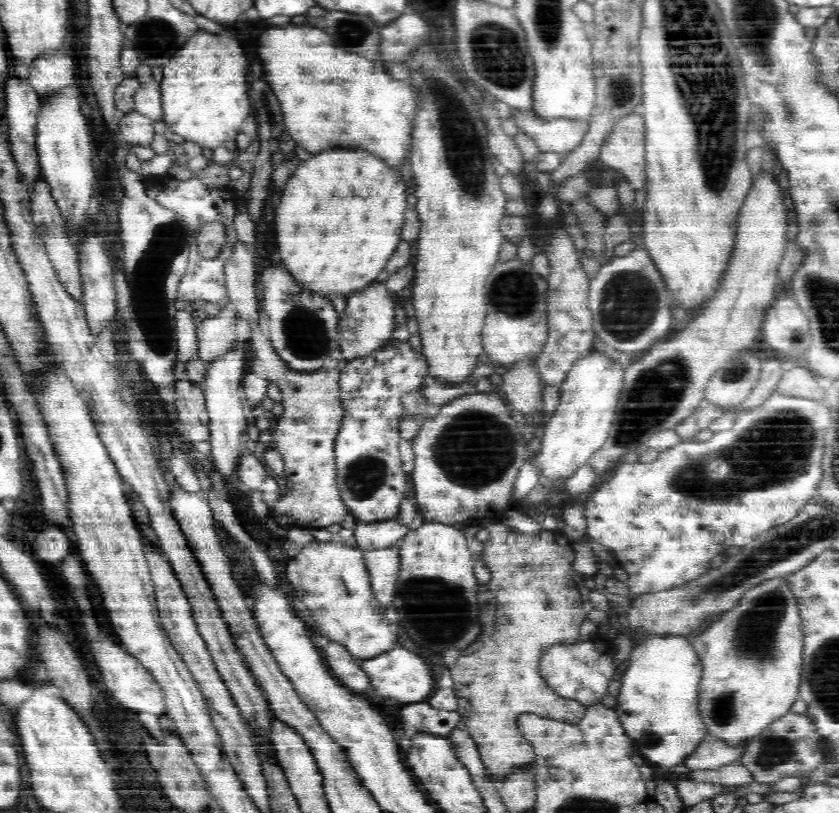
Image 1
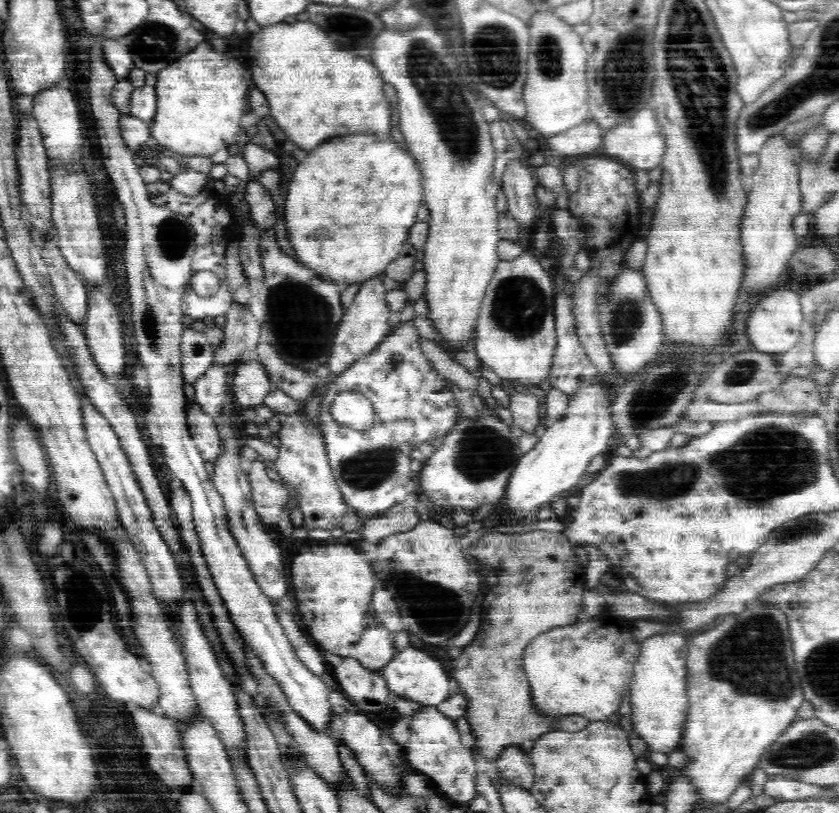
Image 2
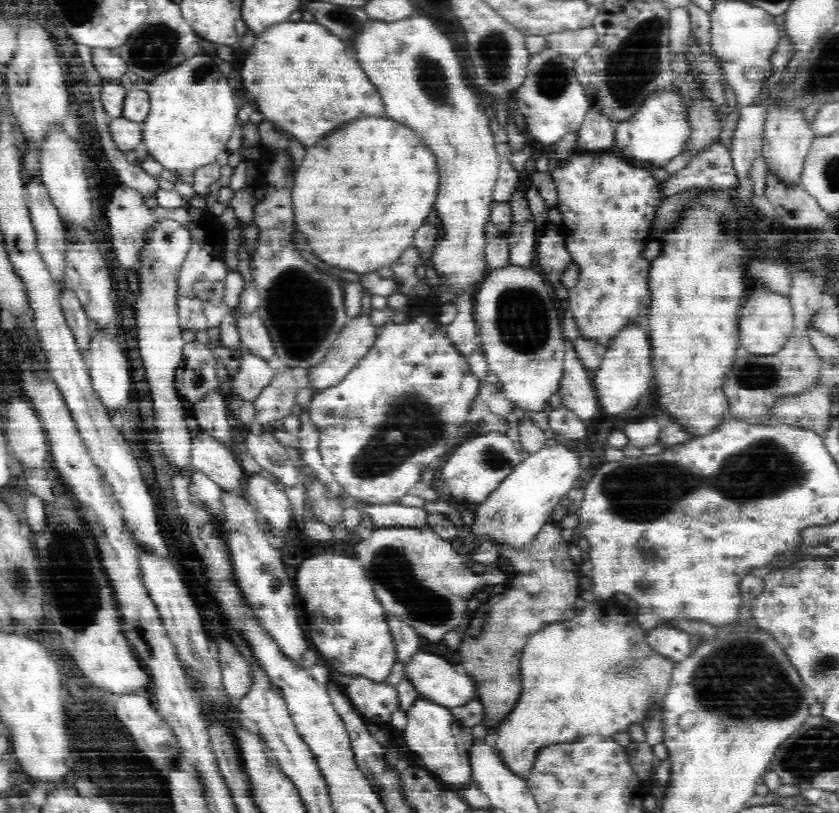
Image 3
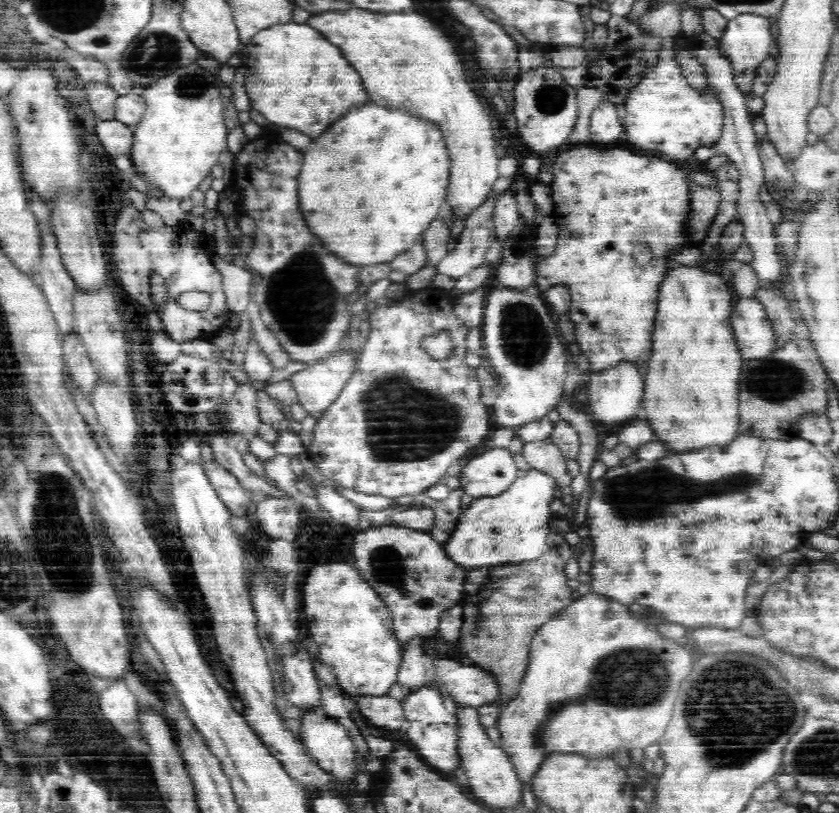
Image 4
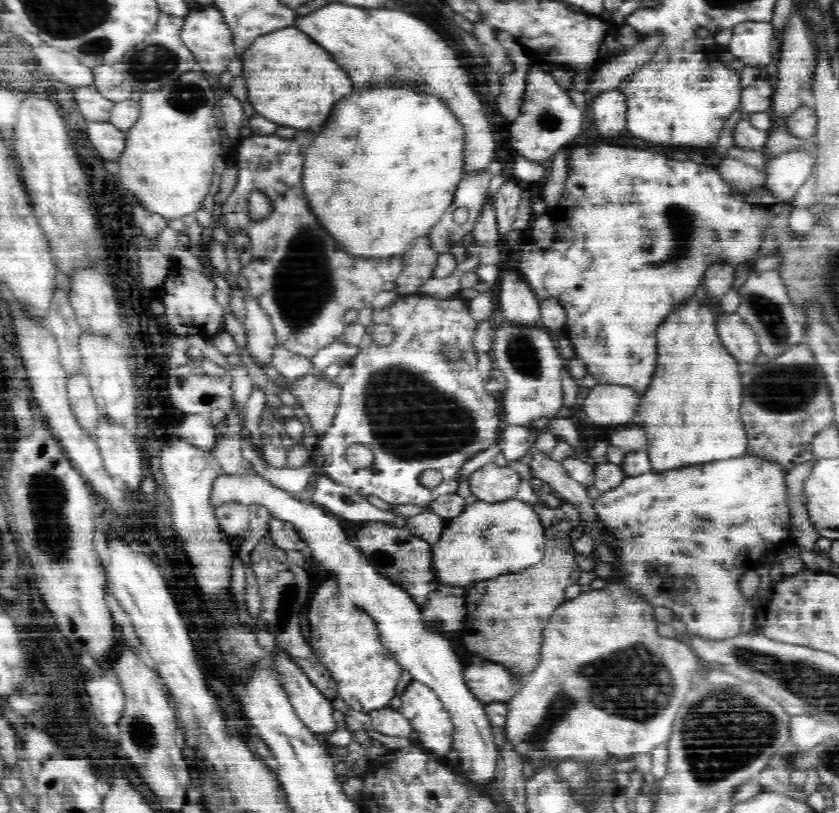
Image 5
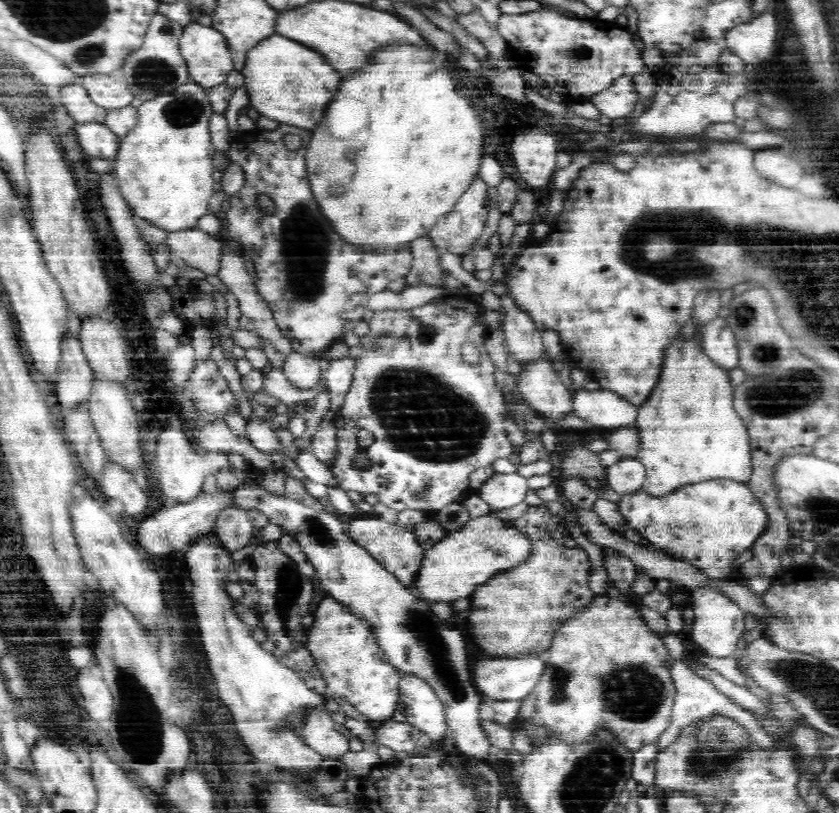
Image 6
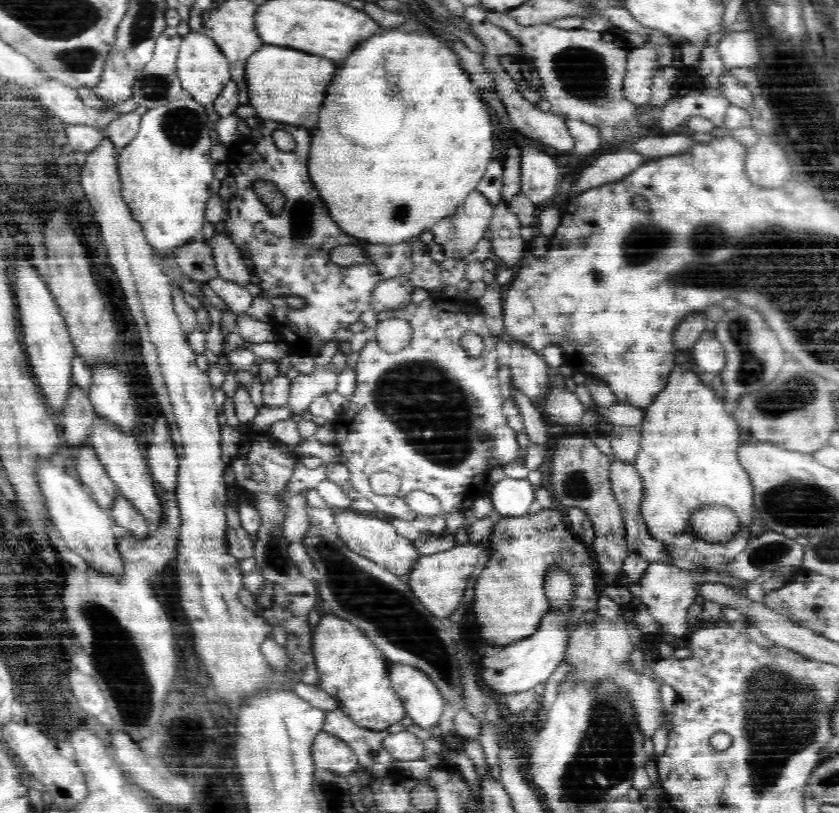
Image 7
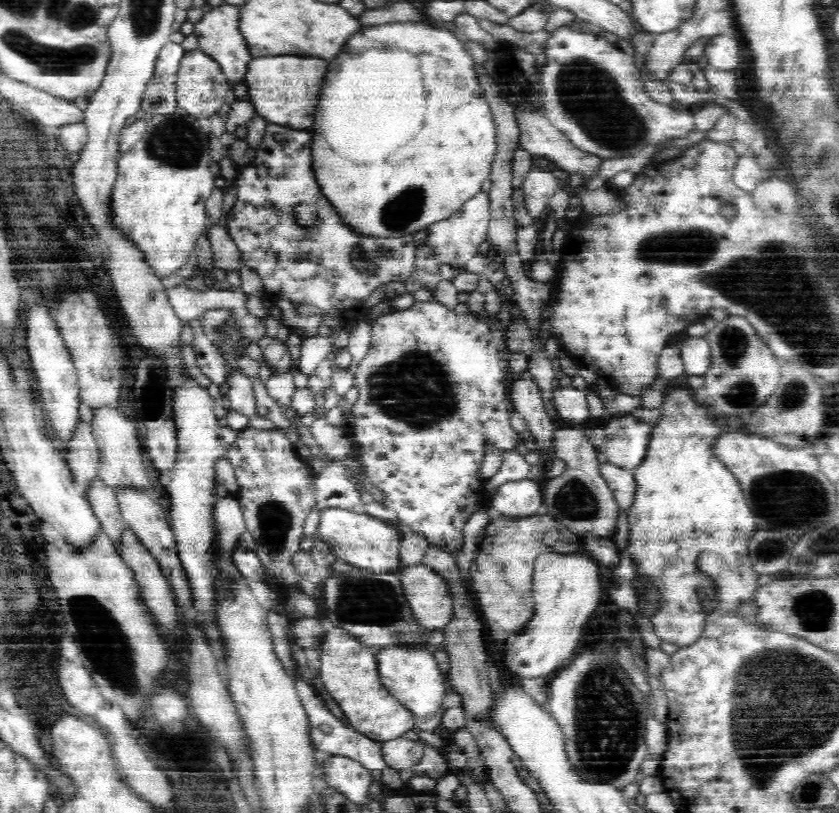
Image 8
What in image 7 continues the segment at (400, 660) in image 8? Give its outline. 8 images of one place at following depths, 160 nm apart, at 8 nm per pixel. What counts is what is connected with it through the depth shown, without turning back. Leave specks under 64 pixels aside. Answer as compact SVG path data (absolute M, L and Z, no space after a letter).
M391 664L391 686L402 702L405 714L422 729L438 726L445 703L434 684L416 668Z

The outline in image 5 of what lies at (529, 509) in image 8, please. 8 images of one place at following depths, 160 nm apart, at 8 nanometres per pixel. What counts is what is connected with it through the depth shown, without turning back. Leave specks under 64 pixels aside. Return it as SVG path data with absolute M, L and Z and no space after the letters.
M488 459L478 470L471 474L468 478L471 494L477 496L478 500L484 500L486 502L500 502L500 500L508 500L512 496L516 496L517 488L520 483L519 475L507 466L498 466L493 463L492 459Z

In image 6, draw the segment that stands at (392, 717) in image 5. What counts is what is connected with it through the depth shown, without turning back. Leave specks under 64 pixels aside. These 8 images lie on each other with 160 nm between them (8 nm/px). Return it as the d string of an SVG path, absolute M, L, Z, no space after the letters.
M391 718L382 720L380 728L373 730L373 735L378 744L385 745L392 751L413 752L421 731L412 726L408 721L396 722Z

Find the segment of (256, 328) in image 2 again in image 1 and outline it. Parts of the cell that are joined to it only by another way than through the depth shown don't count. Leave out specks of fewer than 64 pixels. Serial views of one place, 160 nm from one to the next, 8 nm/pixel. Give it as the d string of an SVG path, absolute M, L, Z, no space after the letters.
M223 307L219 315L198 322L195 325L196 356L208 361L220 352L226 352L232 340L237 338L236 324L231 307Z

